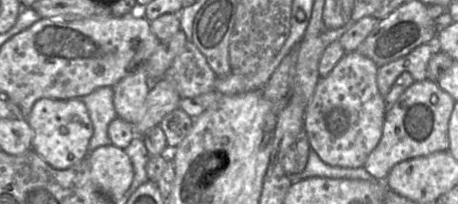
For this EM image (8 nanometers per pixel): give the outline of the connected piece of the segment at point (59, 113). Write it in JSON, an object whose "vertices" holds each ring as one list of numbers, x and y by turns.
{"vertices":[[41,98,34,103,26,121,33,130,32,149,54,169,66,170,89,154,93,124,81,99]]}

